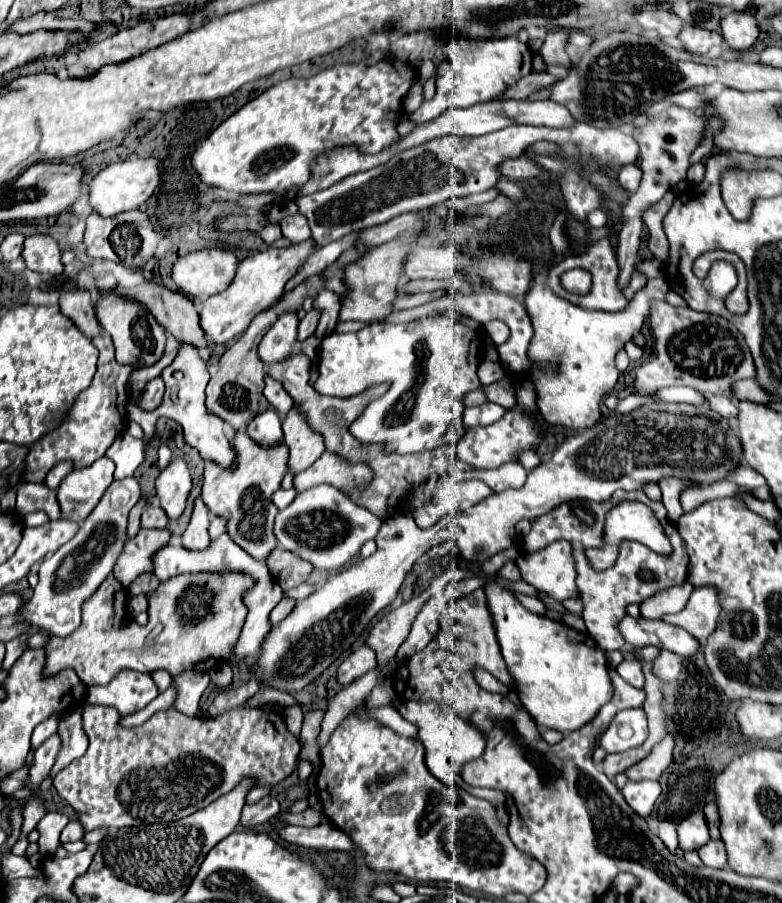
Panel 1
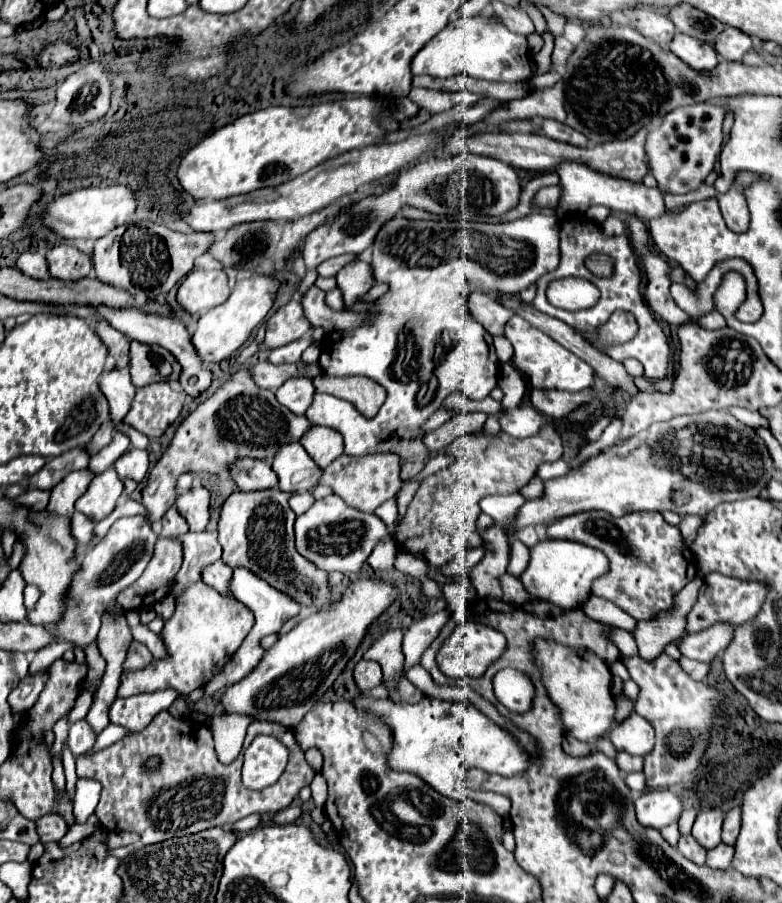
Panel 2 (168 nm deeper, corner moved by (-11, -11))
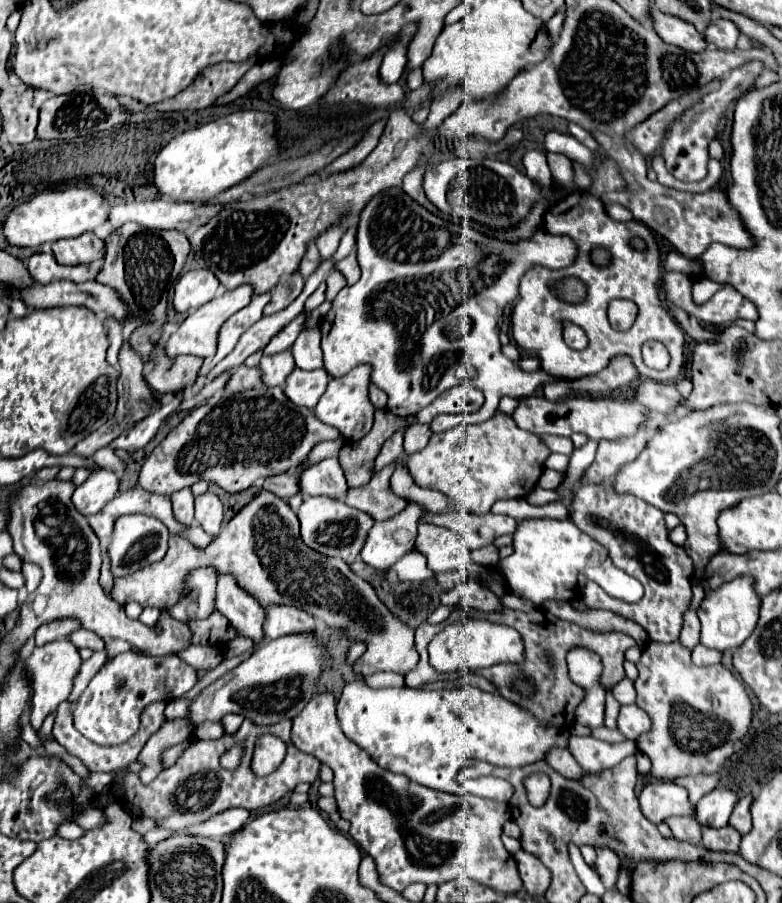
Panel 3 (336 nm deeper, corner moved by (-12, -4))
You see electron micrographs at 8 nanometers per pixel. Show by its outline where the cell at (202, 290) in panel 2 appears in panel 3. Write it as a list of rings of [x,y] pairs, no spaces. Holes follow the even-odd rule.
[[[194,269],[184,273],[174,285],[174,309],[178,313],[192,313],[216,297],[220,281],[208,269]]]

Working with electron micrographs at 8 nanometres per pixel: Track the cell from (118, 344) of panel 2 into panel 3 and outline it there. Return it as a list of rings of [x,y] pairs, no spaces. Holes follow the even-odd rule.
[[[124,339],[124,345],[120,349],[118,359],[120,359],[120,379],[118,379],[118,407],[116,407],[116,413],[114,413],[114,417],[108,423],[104,423],[100,429],[96,429],[92,435],[88,435],[86,439],[82,439],[74,447],[74,453],[82,455],[86,459],[92,459],[98,449],[106,447],[112,439],[116,439],[120,433],[124,433],[126,429],[130,429],[136,421],[140,421],[142,417],[146,417],[148,411],[150,411],[150,407],[154,405],[152,393],[150,393],[150,389],[148,389],[148,385],[144,381],[144,373],[142,373],[144,363],[142,363],[140,355],[136,355],[136,351],[132,351],[132,347],[128,347],[128,339]]]

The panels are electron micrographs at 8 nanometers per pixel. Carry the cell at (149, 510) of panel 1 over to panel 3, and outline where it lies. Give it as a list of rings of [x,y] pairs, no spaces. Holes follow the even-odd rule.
[[[190,487],[172,493],[170,499],[172,499],[174,519],[178,519],[178,523],[182,523],[182,525],[194,523],[194,495],[192,495]]]

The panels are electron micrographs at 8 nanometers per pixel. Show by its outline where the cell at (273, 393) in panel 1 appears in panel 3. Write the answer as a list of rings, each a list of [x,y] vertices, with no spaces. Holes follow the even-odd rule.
[[[296,367],[284,383],[284,393],[292,403],[312,409],[318,403],[318,399],[322,397],[326,385],[328,385],[326,371],[320,371],[320,369],[304,371]]]

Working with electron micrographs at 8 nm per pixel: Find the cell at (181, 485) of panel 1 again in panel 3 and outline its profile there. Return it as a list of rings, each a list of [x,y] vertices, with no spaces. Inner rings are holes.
[[[204,493],[198,495],[196,501],[196,521],[204,527],[206,533],[218,535],[220,533],[220,523],[222,523],[222,503],[214,493]]]

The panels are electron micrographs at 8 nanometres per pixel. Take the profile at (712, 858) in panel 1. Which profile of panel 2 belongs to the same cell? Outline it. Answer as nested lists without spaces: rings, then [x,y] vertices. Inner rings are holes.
[[[721,842],[719,846],[707,850],[707,866],[711,868],[727,870],[731,866],[731,860],[733,860],[733,846],[727,846]]]

